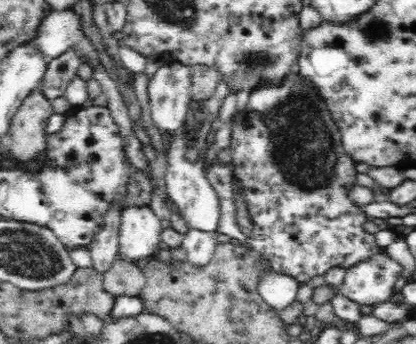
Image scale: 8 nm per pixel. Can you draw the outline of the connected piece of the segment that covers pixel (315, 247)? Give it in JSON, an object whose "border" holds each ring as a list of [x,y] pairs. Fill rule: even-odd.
{"border":[[[300,72],[298,75],[286,74],[279,82],[270,82],[266,80],[256,87],[252,88],[248,103],[244,105],[244,108],[236,112],[236,115],[232,117],[232,133],[230,133],[230,145],[232,150],[232,161],[230,168],[233,171],[233,176],[237,185],[239,185],[239,191],[243,195],[243,203],[248,213],[248,218],[252,222],[252,233],[248,235],[248,239],[242,239],[246,245],[251,248],[257,249],[269,259],[273,269],[276,273],[289,275],[294,277],[301,283],[308,283],[312,277],[316,275],[324,275],[329,270],[336,267],[340,267],[344,270],[350,270],[352,267],[358,266],[363,262],[370,262],[378,255],[384,254],[385,248],[380,247],[376,243],[376,239],[372,233],[368,233],[364,229],[364,223],[368,221],[368,215],[364,213],[364,207],[362,205],[356,205],[352,199],[350,199],[350,191],[352,187],[356,187],[356,175],[358,175],[358,161],[354,160],[350,156],[350,152],[344,148],[344,142],[342,142],[342,134],[340,134],[340,126],[338,122],[332,118],[332,110],[328,108],[328,100],[324,96],[320,95],[318,88],[312,84],[312,80],[308,80],[306,76],[302,76]]]}

